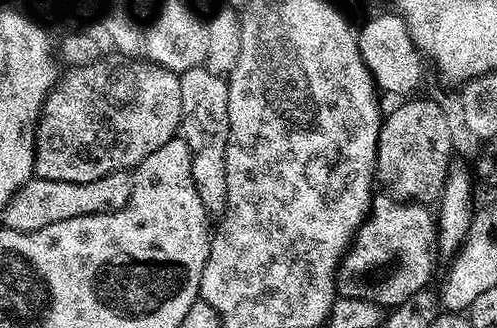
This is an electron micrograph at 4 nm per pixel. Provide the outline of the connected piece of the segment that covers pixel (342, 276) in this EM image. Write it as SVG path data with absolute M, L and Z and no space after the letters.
M377 194L369 214L349 243L337 267L337 290L347 298L363 298L382 306L407 302L411 294L422 291L433 274L433 259L438 259L437 221L421 202L398 200Z

